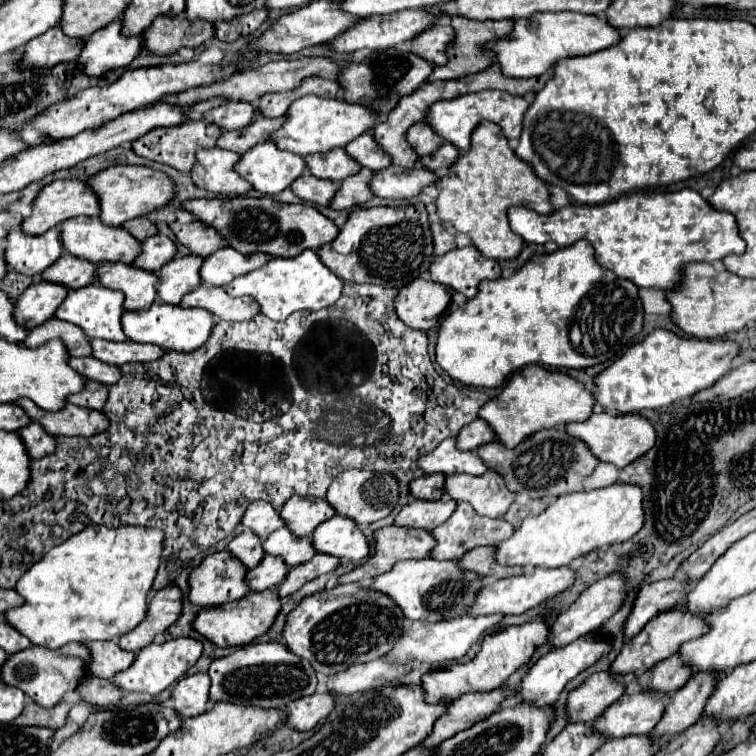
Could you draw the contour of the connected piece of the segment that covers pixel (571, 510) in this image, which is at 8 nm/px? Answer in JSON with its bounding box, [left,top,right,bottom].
[495,484,643,568]

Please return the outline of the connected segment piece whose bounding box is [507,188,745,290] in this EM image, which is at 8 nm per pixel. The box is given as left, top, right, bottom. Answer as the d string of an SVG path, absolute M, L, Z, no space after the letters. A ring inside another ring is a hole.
M691 188L677 192L631 192L599 206L567 204L549 216L513 206L507 210L507 218L511 230L531 244L551 240L559 248L565 248L585 238L595 248L595 260L603 268L613 270L619 278L627 278L641 288L675 288L685 264L717 262L727 254L745 252L735 216L711 208L711 204Z

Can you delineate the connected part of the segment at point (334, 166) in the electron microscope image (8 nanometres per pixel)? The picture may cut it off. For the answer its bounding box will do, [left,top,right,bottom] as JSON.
[305,148,361,182]

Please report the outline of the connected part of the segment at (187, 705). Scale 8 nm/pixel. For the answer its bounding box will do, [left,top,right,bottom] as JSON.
[171,674,211,720]

